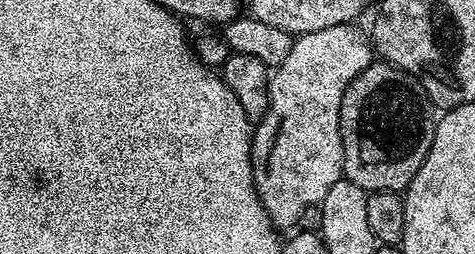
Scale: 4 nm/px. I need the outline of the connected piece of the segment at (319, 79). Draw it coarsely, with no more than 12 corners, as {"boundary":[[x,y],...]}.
{"boundary":[[352,23],[300,35],[251,135],[261,204],[294,227],[343,177]]}

